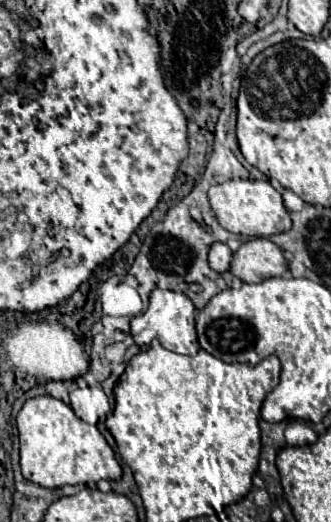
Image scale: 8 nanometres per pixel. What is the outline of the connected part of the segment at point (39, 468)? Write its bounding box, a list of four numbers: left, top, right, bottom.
[17,395,121,489]

